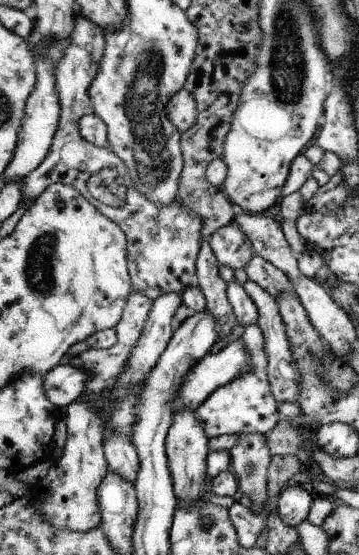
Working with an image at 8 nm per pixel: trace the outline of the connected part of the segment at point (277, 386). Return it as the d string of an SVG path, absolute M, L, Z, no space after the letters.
M247 280L243 286L246 286L247 294L254 300L255 306L258 307L257 324L262 331L264 339L264 352L267 356L267 375L270 385L270 392L277 403L293 403L299 395L300 373L290 352L290 343L286 336L286 327L279 314L279 306L275 302L275 297L267 290L259 287L253 280Z

